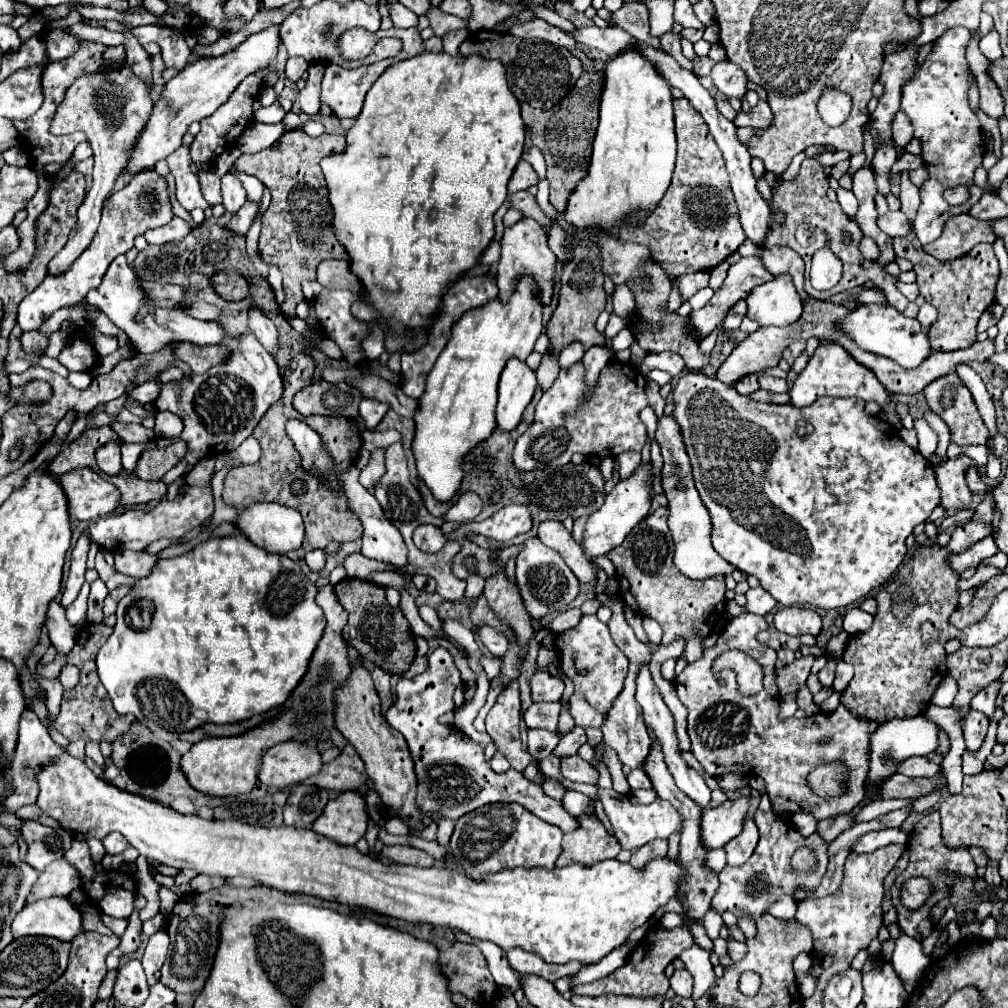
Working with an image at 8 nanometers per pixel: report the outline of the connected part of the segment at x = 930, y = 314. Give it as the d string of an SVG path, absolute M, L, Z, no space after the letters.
M924 303L920 307L920 313L918 313L918 321L924 325L924 327L930 327L934 321L936 321L936 309L930 305L930 303Z

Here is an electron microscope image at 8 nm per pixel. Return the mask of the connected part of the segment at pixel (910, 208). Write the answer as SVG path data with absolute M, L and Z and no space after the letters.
M908 173L900 175L901 211L906 214L908 221L914 222L918 210L918 187L912 185Z

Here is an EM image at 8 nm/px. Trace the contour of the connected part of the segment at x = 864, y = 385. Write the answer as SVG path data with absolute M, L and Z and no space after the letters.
M820 343L818 345L818 349L810 357L806 369L796 377L796 381L790 389L790 403L794 407L804 407L804 405L812 405L818 397L824 397L824 395L858 397L864 401L876 401L880 407L884 407L886 403L896 403L896 399L892 395L888 395L888 391L884 391L884 387L880 387L880 383L872 375L872 371L868 371L864 365L858 365L856 359L852 359L852 355L848 355L848 351L838 343Z

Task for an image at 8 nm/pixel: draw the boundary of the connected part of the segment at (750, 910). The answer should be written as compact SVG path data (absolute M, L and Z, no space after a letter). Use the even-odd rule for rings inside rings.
M756 809L756 813L754 813L754 821L756 821L756 827L758 827L758 831L760 831L760 841L758 841L756 851L752 853L752 857L750 857L742 867L730 867L730 865L726 865L726 867L720 871L720 875L718 875L718 879L720 879L720 887L718 887L716 895L714 895L714 909L716 909L718 913L732 911L736 917L752 917L752 919L758 919L758 917L760 917L760 915L762 915L762 913L764 913L764 911L766 911L766 909L768 909L768 907L770 907L782 893L792 895L794 887L804 886L808 888L807 885L805 885L805 881L818 881L812 885L812 887L817 887L820 885L820 881L827 871L828 843L824 843L816 833L810 835L808 839L804 839L804 837L792 827L792 823L790 823L788 819L784 819L782 815L776 815L774 811L760 811L760 809ZM798 847L812 847L814 855L819 859L815 871L808 871L808 873L805 873L796 871L796 869L792 867L790 859L792 859L792 855L794 855L794 851L796 851Z

